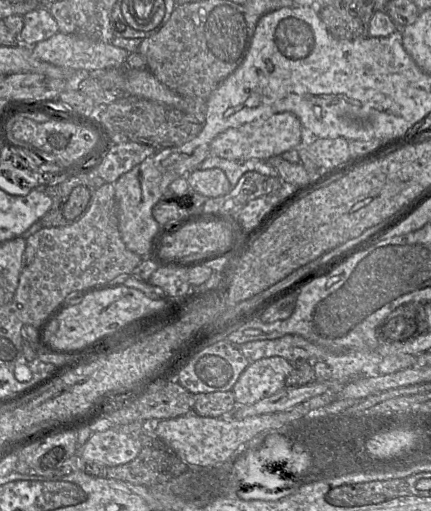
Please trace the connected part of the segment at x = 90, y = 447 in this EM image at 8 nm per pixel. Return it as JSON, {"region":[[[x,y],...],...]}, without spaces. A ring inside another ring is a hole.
{"region":[[[106,427],[94,432],[80,448],[83,461],[101,463],[107,467],[126,464],[140,453],[140,441],[133,438],[126,429]]]}

